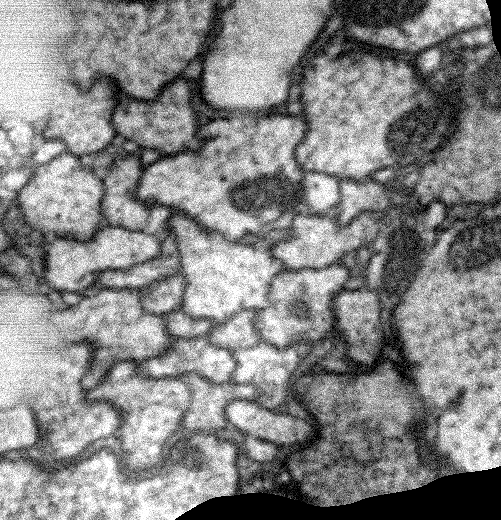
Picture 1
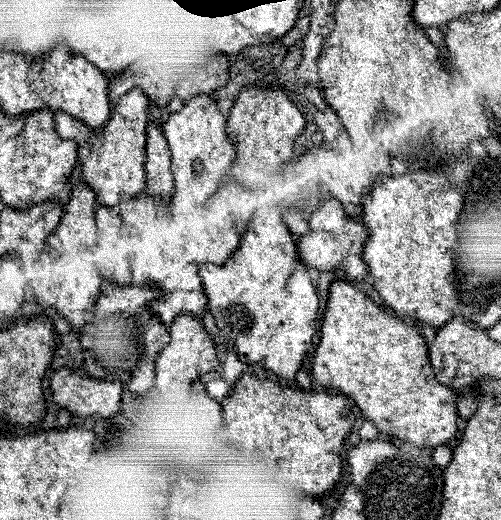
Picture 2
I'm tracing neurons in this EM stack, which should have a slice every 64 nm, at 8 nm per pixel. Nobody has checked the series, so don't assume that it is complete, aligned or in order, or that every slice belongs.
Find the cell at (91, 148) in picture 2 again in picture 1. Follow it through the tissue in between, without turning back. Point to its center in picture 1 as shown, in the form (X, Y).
(114, 320)

